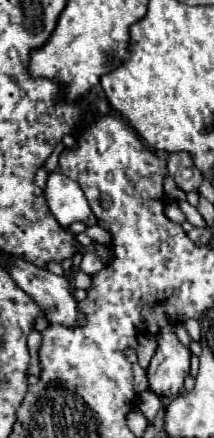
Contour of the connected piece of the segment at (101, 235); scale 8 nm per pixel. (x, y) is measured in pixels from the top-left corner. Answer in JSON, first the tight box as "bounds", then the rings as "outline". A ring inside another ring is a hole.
{"bounds":[85,226,111,246],"outline":[[[89,226],[85,232],[87,232],[87,234],[93,238],[93,242],[97,242],[97,244],[109,246],[109,242],[111,242],[111,234],[107,234],[107,230],[103,230],[101,226]]]}

